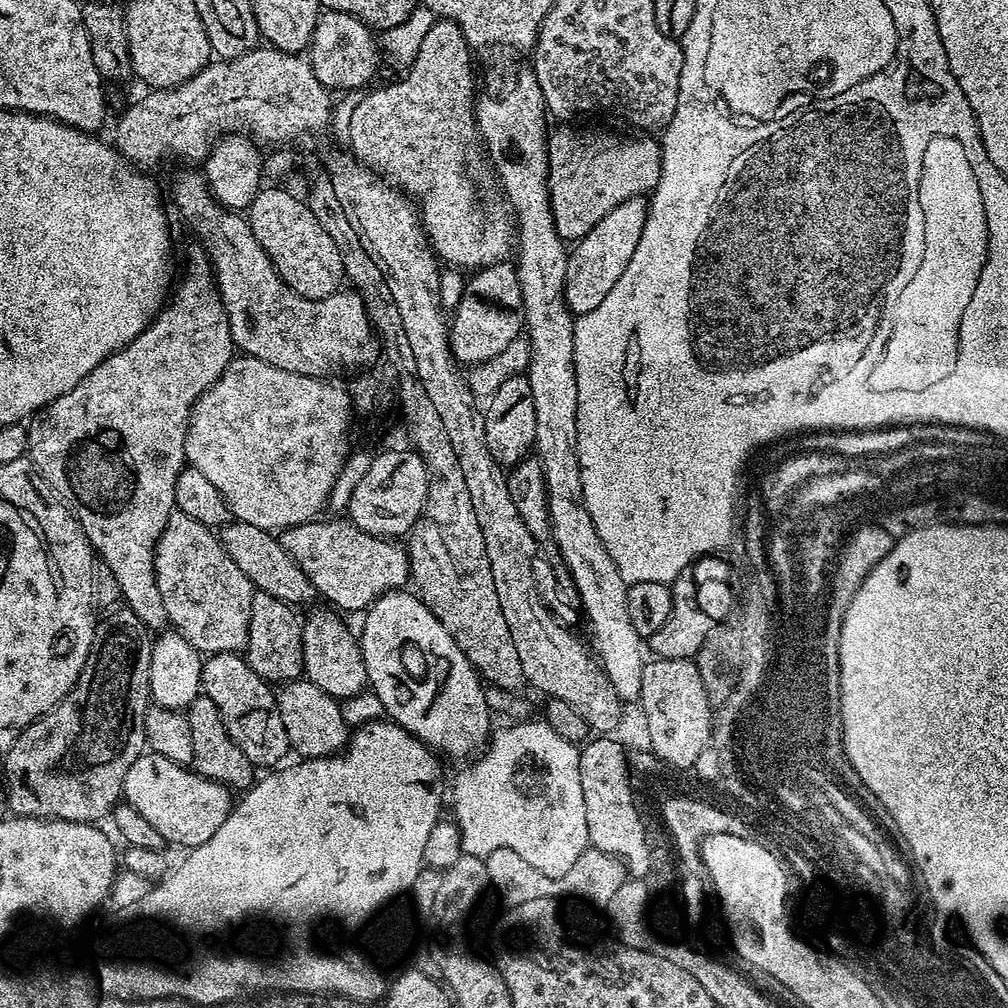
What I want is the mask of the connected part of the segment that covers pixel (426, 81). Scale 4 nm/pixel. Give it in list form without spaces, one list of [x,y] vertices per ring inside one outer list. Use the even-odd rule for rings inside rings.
[[[438,18],[430,26],[430,30],[426,30],[426,38],[422,38],[422,46],[418,50],[418,54],[414,58],[412,64],[407,65],[404,80],[396,80],[393,84],[388,84],[385,88],[373,87],[373,92],[365,91],[362,95],[361,101],[354,109],[354,114],[351,115],[350,121],[350,152],[355,156],[361,164],[365,164],[367,168],[372,169],[373,172],[387,178],[395,187],[403,190],[414,201],[419,214],[420,222],[424,229],[424,235],[428,237],[429,244],[432,245],[432,250],[437,257],[445,265],[451,266],[453,269],[479,270],[497,264],[500,261],[507,261],[509,259],[508,251],[513,251],[514,248],[514,228],[504,216],[487,216],[482,212],[480,200],[476,197],[476,188],[472,185],[470,177],[464,173],[464,163],[468,160],[468,148],[472,148],[478,144],[478,129],[476,126],[476,114],[474,111],[474,101],[477,99],[478,92],[475,92],[476,84],[472,81],[472,56],[466,38],[462,34],[462,30],[453,20],[446,20]]]

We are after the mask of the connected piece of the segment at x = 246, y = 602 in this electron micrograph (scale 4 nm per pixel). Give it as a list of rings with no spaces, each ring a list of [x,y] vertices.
[[[173,510],[162,530],[160,541],[156,543],[156,581],[171,627],[180,632],[186,642],[190,642],[190,646],[194,646],[202,654],[240,654],[245,651],[254,589],[246,574],[242,574],[238,566],[234,566],[234,558],[226,554],[226,550],[220,545],[219,535],[211,527]]]

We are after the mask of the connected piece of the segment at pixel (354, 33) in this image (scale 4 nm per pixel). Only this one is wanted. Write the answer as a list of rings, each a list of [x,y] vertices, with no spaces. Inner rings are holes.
[[[324,10],[316,20],[312,43],[306,49],[306,59],[324,88],[360,90],[373,83],[371,80],[376,72],[376,52],[378,56],[378,40],[373,29],[350,14]]]

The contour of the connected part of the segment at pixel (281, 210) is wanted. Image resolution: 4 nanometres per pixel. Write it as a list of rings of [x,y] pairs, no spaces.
[[[261,187],[246,209],[246,219],[254,238],[258,238],[262,250],[266,250],[271,258],[277,274],[299,296],[317,300],[341,291],[343,284],[340,283],[346,280],[342,257],[333,239],[326,234],[324,227],[314,218],[310,206],[301,197],[299,200],[284,188]]]

